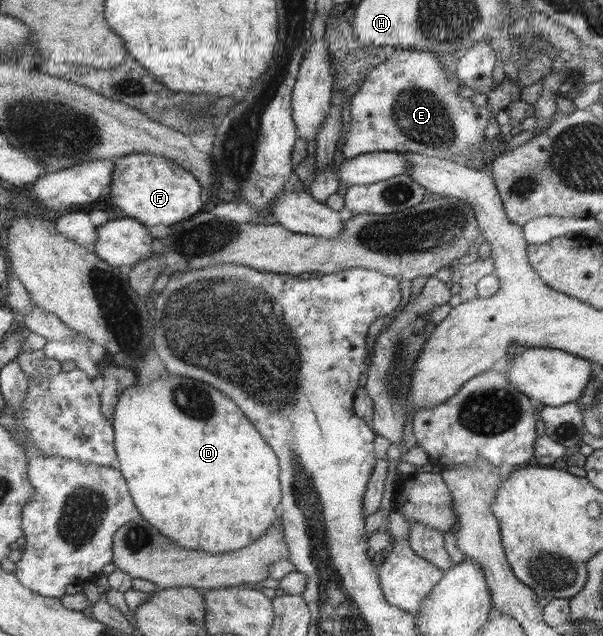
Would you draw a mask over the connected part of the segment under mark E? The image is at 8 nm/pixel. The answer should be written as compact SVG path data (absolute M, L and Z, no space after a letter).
M395 50L393 56L390 56L385 62L378 64L371 72L368 72L363 79L361 87L358 87L357 91L352 95L349 102L350 125L346 132L345 142L343 142L339 157L347 160L358 155L367 155L372 152L413 152L414 154L425 157L445 159L456 162L457 164L479 167L480 165L477 164L476 157L478 157L479 160L483 156L483 152L479 151L479 148L483 146L483 140L485 140L483 130L485 130L488 121L487 110L473 106L467 98L459 97L456 93L458 85L460 84L458 84L458 80L456 80L453 75L447 77L445 71L439 68L437 58L435 58L431 52L415 52L415 50L403 50L403 52L401 52L401 50Z

